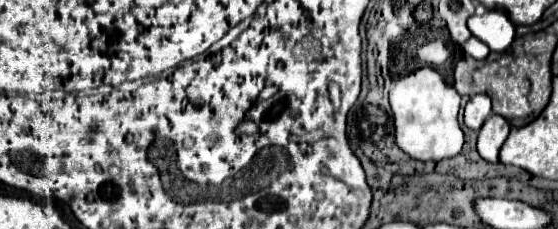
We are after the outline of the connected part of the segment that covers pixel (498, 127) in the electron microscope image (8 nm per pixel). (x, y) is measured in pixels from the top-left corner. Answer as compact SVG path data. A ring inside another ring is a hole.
M491 115L483 123L483 127L479 131L479 139L477 139L477 151L485 161L489 161L489 163L499 161L499 149L507 139L509 129L511 129L509 121L503 119L501 115Z

